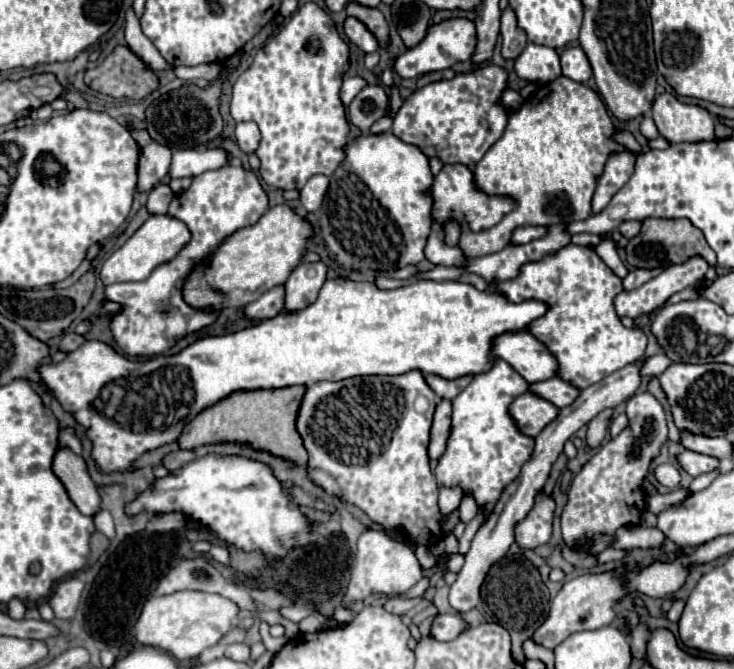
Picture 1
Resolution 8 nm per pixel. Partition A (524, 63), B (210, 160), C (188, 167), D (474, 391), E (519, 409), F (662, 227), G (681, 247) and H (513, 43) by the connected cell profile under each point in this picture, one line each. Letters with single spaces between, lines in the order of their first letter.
A
B C
D
E
F G
H

